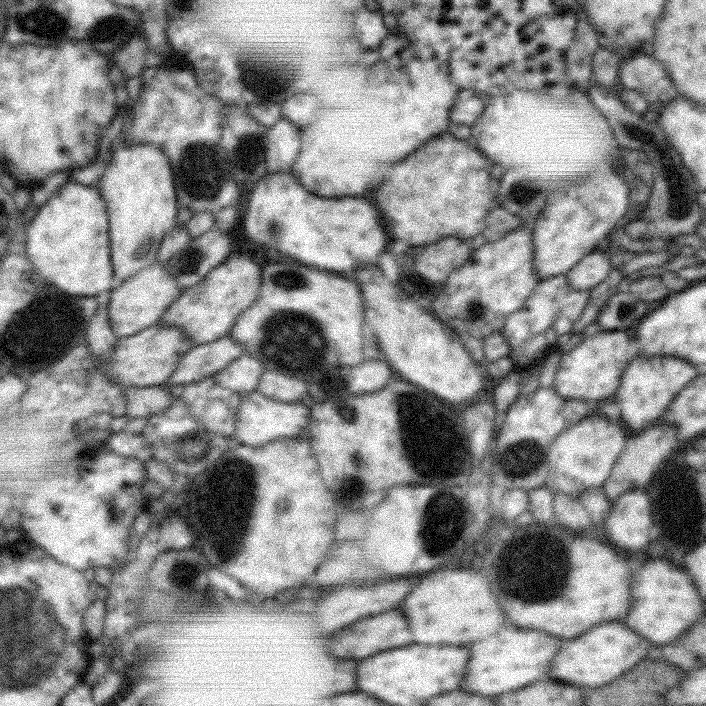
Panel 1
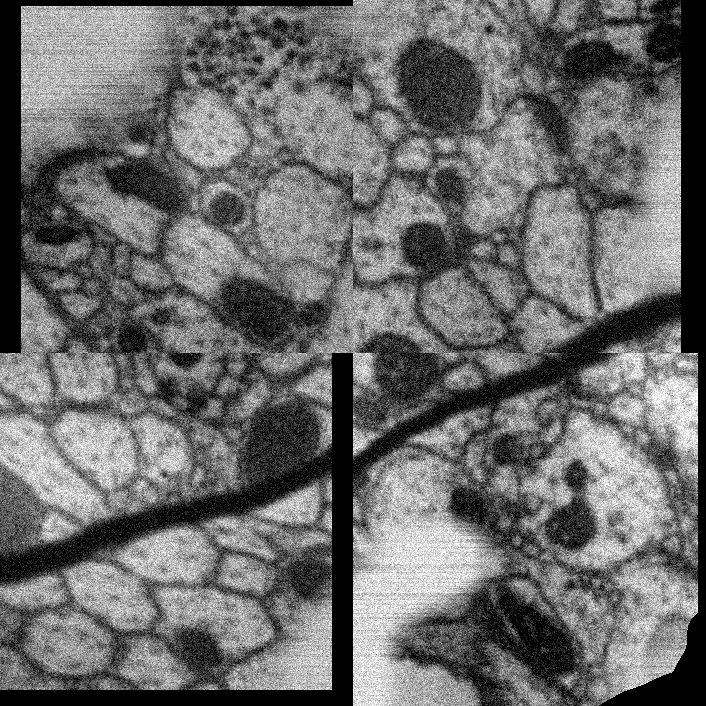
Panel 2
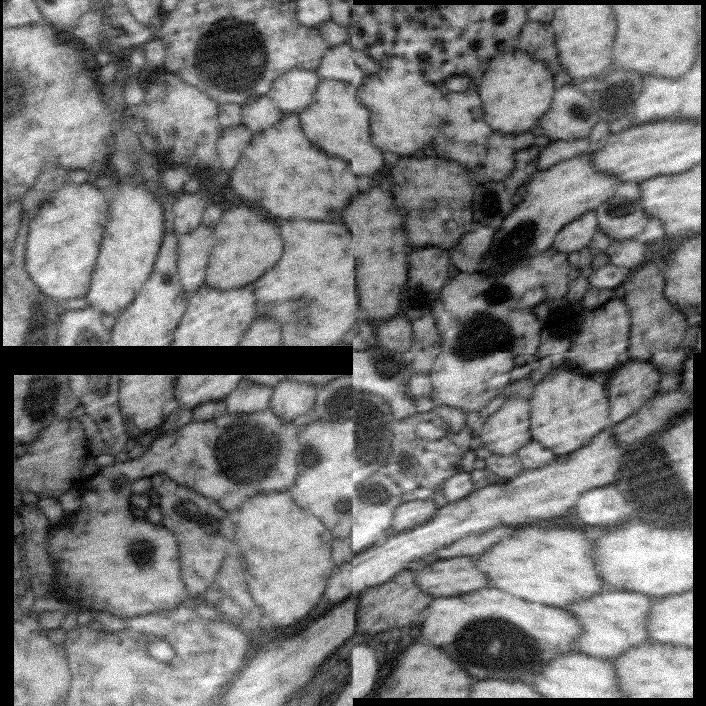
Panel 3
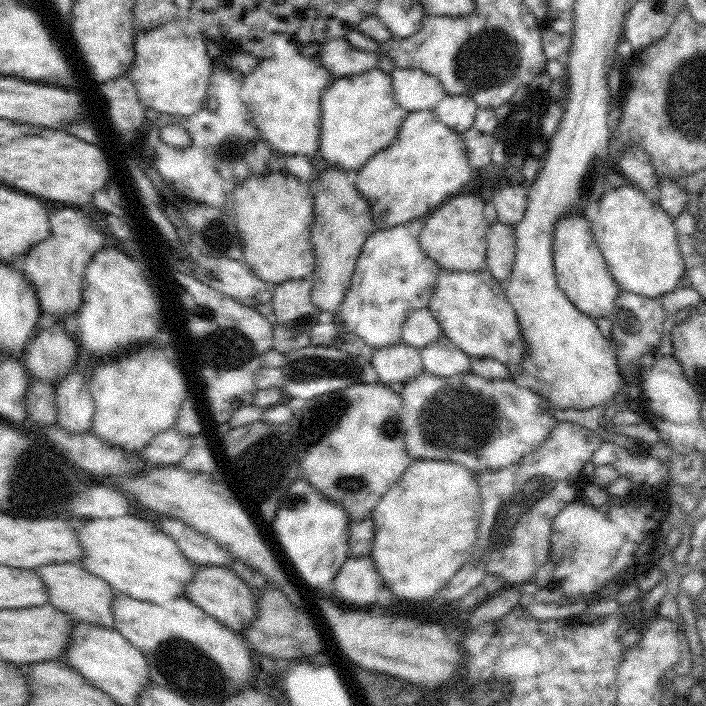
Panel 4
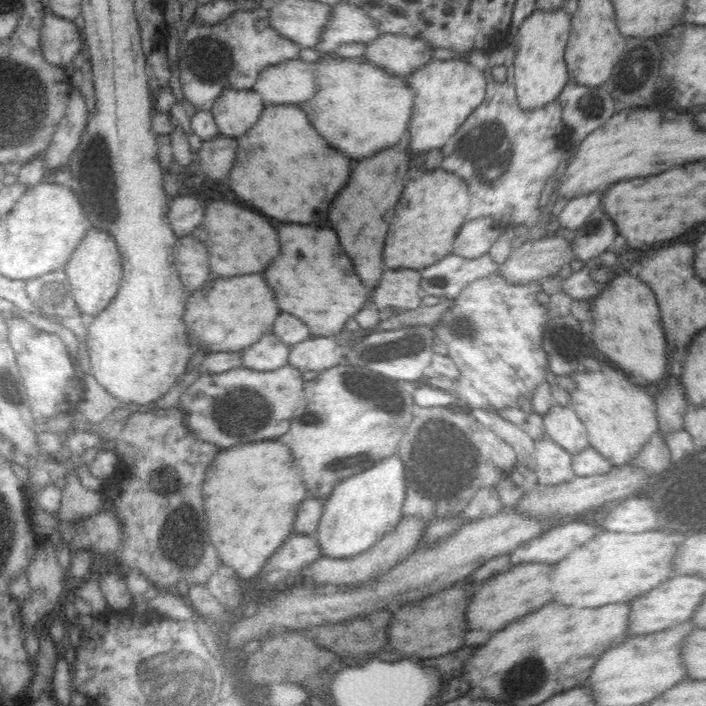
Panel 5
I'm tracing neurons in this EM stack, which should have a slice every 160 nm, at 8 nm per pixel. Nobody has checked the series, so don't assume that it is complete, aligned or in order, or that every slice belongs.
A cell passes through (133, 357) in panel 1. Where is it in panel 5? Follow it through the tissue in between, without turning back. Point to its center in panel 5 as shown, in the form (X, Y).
(227, 317)

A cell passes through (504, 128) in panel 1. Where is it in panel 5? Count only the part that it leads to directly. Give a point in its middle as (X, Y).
(540, 47)

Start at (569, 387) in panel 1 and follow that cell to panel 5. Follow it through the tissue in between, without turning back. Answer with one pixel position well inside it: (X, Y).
(628, 325)

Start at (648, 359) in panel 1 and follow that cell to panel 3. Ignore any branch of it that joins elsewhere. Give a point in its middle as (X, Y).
(658, 330)

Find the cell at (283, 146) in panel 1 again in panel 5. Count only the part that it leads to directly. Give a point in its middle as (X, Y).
(234, 112)

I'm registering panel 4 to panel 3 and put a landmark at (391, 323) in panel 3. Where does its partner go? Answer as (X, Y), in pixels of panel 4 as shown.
(314, 335)

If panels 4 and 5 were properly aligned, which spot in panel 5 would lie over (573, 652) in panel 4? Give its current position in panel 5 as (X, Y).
(105, 648)

